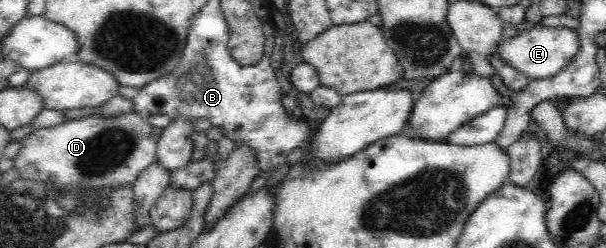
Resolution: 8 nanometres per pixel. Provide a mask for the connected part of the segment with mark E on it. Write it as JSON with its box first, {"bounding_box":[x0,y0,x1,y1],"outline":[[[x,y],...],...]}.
{"bounding_box":[495,26,580,79],"outline":[[[537,26],[530,30],[520,31],[517,35],[506,40],[501,40],[495,48],[499,58],[519,70],[531,79],[546,79],[555,76],[572,61],[580,48],[580,39],[577,29],[568,27],[545,27]]]}

